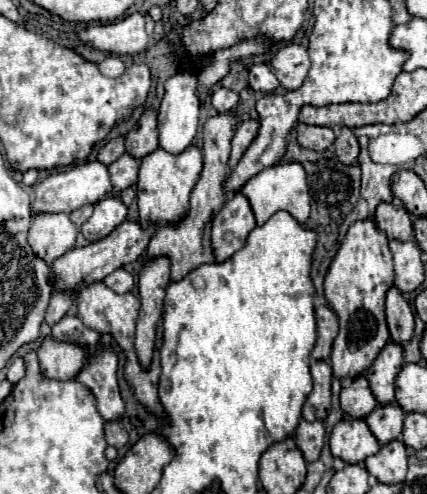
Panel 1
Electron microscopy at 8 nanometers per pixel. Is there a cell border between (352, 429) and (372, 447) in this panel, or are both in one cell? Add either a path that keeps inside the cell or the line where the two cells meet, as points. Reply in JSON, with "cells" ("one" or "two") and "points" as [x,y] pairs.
{"cells":"one","points":[[366,434]]}

